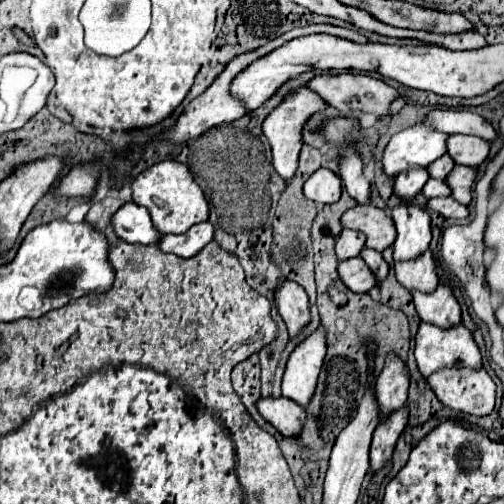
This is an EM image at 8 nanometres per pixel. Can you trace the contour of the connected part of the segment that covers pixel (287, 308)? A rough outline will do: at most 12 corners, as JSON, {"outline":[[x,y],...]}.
{"outline":[[294,281],[276,291],[290,339],[310,323],[308,295]]}

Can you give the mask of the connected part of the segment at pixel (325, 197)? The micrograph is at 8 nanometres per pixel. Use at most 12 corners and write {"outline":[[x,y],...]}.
{"outline":[[318,169],[306,183],[304,195],[328,205],[340,199],[340,177]]}

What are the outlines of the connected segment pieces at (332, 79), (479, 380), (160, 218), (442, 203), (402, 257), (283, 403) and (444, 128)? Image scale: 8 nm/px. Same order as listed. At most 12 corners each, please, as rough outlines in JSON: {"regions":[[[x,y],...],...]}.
{"regions":[[[318,75],[308,85],[340,113],[392,115],[400,97],[370,75]],[[484,367],[428,377],[450,409],[488,415],[496,385]],[[162,161],[132,181],[132,201],[162,235],[208,219],[192,173]],[[434,197],[428,209],[446,219],[466,219],[468,207],[454,197]],[[400,203],[394,261],[422,255],[432,239],[426,209]],[[286,397],[260,399],[258,411],[284,437],[296,437],[306,411]],[[434,109],[426,115],[436,131],[454,135],[458,131],[478,131],[494,141],[498,131],[490,121],[472,111]]]}

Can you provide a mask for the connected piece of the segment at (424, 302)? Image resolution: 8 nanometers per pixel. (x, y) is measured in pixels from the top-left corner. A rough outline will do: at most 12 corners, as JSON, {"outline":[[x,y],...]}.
{"outline":[[448,285],[434,293],[412,291],[422,321],[460,323],[460,305]]}

